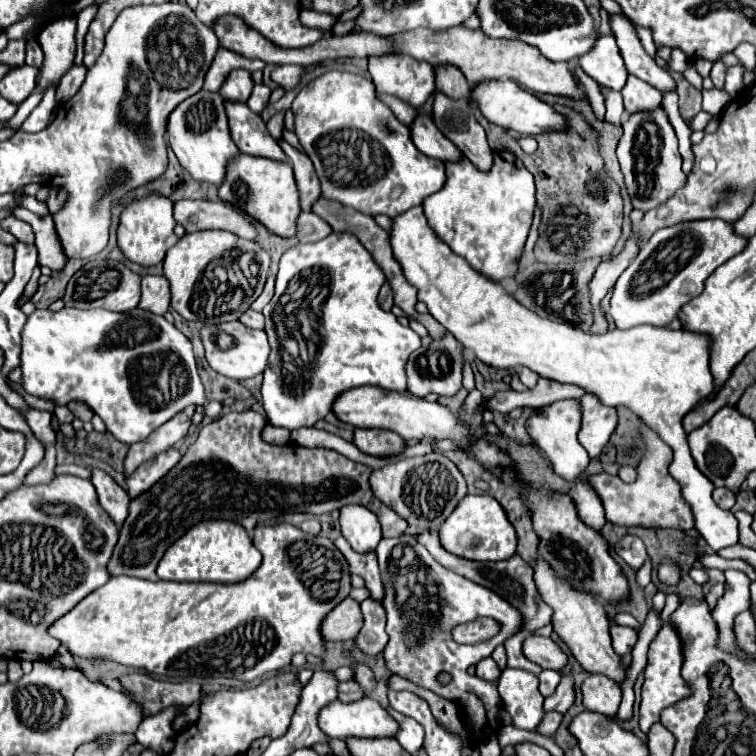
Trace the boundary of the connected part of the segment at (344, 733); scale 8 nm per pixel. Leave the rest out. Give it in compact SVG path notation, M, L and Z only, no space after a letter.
M372 698L350 704L334 700L318 712L318 726L330 738L382 738L398 732L396 720Z

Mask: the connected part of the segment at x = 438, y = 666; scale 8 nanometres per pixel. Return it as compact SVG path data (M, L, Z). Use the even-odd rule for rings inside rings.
M402 536L402 542L410 542L416 554L416 566L398 566L398 562L392 562L394 552L394 538L382 538L376 546L376 556L380 564L380 574L384 580L384 608L388 614L386 632L390 636L390 642L384 650L384 658L388 668L418 686L424 686L452 702L456 702L462 708L462 714L468 720L468 742L476 744L482 740L488 740L494 732L500 730L500 708L502 702L498 700L498 690L494 682L484 682L478 676L470 676L468 668L480 662L482 658L488 658L492 650L500 644L504 644L512 634L520 628L520 612L512 608L506 600L496 596L496 592L488 592L488 588L474 584L460 574L444 568L438 564L432 554L416 540L410 540ZM476 618L494 618L500 624L500 632L484 642L476 642L472 646L456 644L450 638L450 632L456 624L472 622ZM440 672L450 674L448 684L440 684L438 676ZM488 696L496 696L496 702L488 702Z

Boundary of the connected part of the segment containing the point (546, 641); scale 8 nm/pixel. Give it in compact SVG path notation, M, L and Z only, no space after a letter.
M528 636L522 642L522 652L530 662L534 662L542 668L550 668L550 670L560 670L568 662L566 654L556 646L556 642L552 638Z

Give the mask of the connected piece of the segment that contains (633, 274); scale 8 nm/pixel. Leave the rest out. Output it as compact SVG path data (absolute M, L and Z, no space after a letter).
M694 220L658 230L614 286L608 314L614 318L616 328L628 330L638 324L670 324L688 300L702 294L706 278L744 250L746 242L740 236L732 236L732 224L724 220Z

